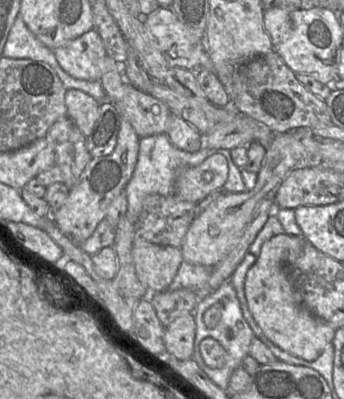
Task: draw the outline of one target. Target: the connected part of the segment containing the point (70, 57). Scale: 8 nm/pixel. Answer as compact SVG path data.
M93 29L52 51L59 66L75 79L100 81L105 72L106 50Z

